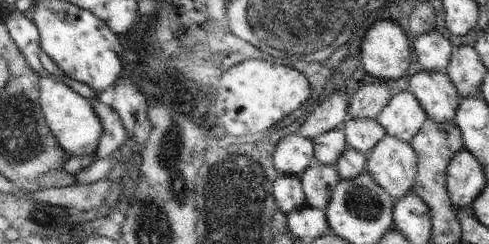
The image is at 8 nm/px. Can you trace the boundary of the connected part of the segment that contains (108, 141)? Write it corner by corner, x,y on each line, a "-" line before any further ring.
96,98
89,99
89,105
97,114
97,118
101,120
101,126
103,126
103,132
101,132
97,146
96,159
107,158
107,156
116,153
119,146
130,145
119,114
113,110
111,105
104,104

